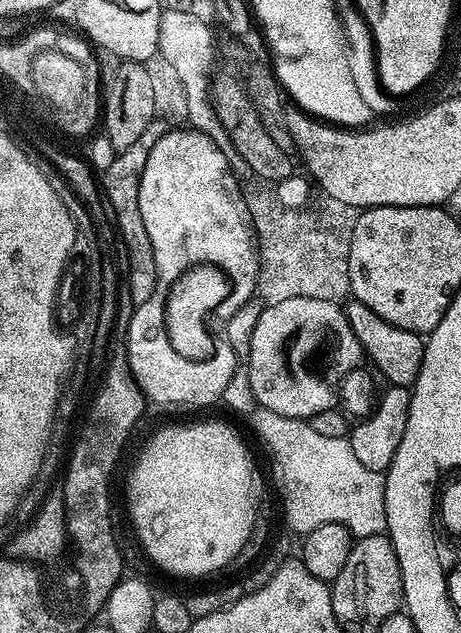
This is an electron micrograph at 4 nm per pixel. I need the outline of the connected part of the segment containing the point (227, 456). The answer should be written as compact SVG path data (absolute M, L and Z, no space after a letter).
M209 420L206 424L177 424L174 428L161 428L145 444L141 457L133 464L129 472L129 516L133 519L133 528L145 547L145 552L165 572L173 576L205 576L208 572L217 572L225 568L245 548L245 543L253 536L253 523L257 520L257 472L253 469L253 460L245 449L243 441L237 437L233 428Z

